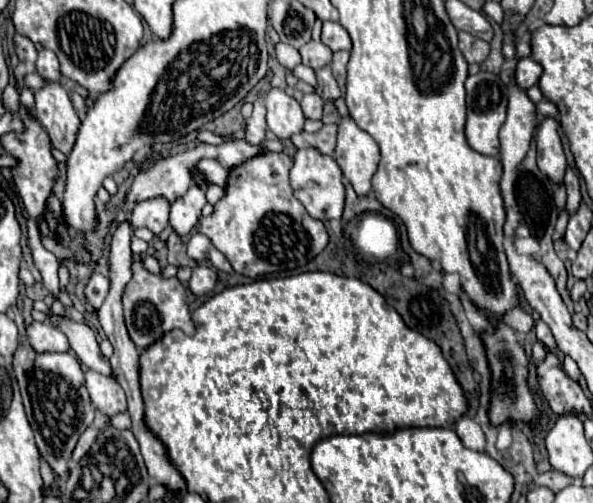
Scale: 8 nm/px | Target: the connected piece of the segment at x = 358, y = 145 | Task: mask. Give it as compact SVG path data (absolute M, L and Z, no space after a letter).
M350 116L340 120L334 160L358 196L366 196L372 190L370 180L380 160L378 144Z

